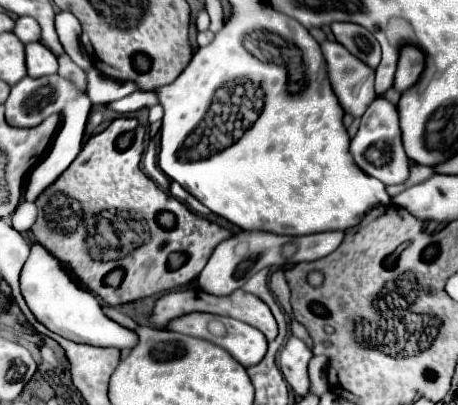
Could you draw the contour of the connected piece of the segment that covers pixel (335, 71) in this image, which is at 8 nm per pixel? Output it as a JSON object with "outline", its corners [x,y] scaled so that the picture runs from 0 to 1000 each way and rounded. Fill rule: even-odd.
{"outline":[[[710,99],[701,123],[714,148],[723,212],[749,272],[775,291],[793,286],[801,262],[819,247],[819,178],[784,143],[766,138],[766,128],[758,128],[758,119],[749,119],[740,104]]]}

